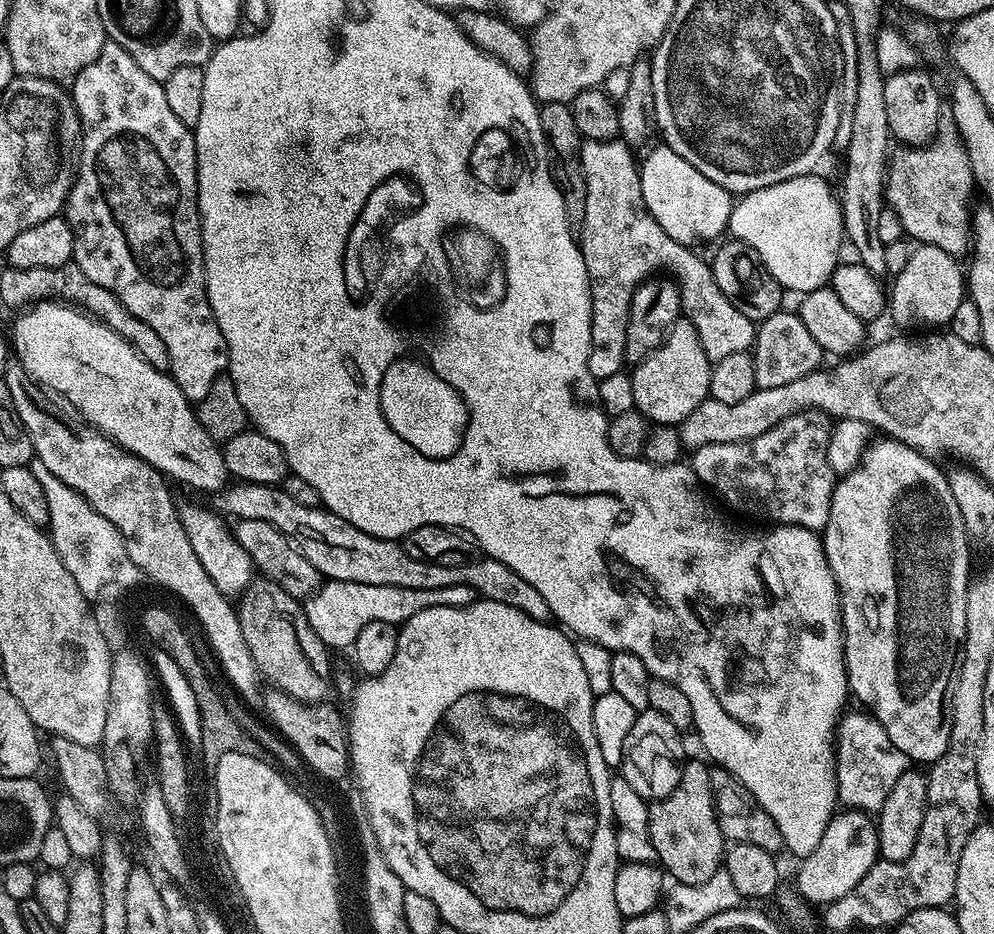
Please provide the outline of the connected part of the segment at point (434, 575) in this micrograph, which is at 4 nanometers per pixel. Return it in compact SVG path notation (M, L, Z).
M232 482L215 493L214 500L215 511L225 517L270 522L270 526L292 541L294 547L316 567L321 577L329 580L370 586L398 586L410 590L438 590L461 584L474 589L477 597L502 602L502 606L514 606L535 620L548 622L553 619L550 606L546 606L546 598L542 598L542 594L538 594L538 590L534 590L526 578L514 574L510 566L497 560L477 558L462 566L434 566L434 562L418 562L418 558L410 558L410 554L406 554L403 543L374 538L374 534L366 534L366 530L350 526L350 522L338 518L338 514L329 512L323 506L298 506L298 502L294 502L283 487L271 484Z

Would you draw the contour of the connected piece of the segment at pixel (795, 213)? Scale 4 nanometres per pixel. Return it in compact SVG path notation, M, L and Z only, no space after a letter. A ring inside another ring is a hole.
M816 175L795 176L774 186L743 193L733 203L728 219L727 231L731 239L741 240L743 244L754 249L760 256L764 269L777 280L781 289L788 291L789 288L795 294L813 292L831 281L832 271L842 260L840 243L843 245L846 240L844 216L840 213L837 195L822 177Z

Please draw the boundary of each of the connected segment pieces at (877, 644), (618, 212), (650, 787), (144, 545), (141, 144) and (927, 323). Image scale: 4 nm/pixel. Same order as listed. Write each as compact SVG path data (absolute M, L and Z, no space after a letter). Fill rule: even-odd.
M876 438L865 447L860 463L851 472L843 473L835 481L832 489L832 505L830 518L822 530L826 562L836 579L836 589L840 592L840 626L844 634L844 665L848 675L848 687L853 697L861 700L863 707L876 717L886 734L890 734L890 742L906 754L909 761L916 760L920 766L930 766L946 750L946 742L950 742L950 722L952 721L952 695L960 669L960 659L964 656L964 639L966 638L966 602L968 601L968 544L970 537L964 529L962 510L958 510L958 502L954 502L954 494L950 494L948 477L935 464L935 459L925 453L906 446L900 440Z
M617 138L606 142L584 140L580 146L580 169L584 172L586 182L586 214L583 224L578 228L578 243L580 253L586 262L588 285L592 299L592 321L590 322L590 374L596 381L610 378L615 372L625 367L624 347L626 346L626 326L632 295L636 287L653 275L655 268L669 268L671 275L680 285L680 298L683 315L698 330L698 338L702 342L702 350L706 350L709 360L715 362L730 354L749 351L756 343L757 321L746 318L726 294L718 286L712 273L711 263L699 256L699 251L689 245L674 242L666 230L651 216L643 201L642 182L637 157L632 157L629 145L623 139Z
M654 711L641 712L636 717L630 730L630 738L624 747L624 763L622 778L638 790L638 794L646 801L661 800L678 786L678 778L682 778L682 770L686 755L684 744L680 741L681 729L675 728L662 714Z
M14 378L8 380L8 389L12 395L20 425L30 438L35 459L40 460L42 466L46 466L46 470L54 474L54 478L66 482L66 486L70 486L82 498L86 498L91 508L98 510L98 514L102 514L106 522L110 522L119 530L124 537L124 545L134 566L139 568L147 579L149 576L154 583L169 588L174 595L184 599L185 606L196 615L197 622L204 627L204 636L208 639L207 647L216 656L220 669L224 672L224 680L234 689L235 695L241 696L244 699L243 703L248 706L256 706L259 700L261 703L262 677L250 654L250 646L246 646L246 638L242 638L242 626L237 609L235 607L232 609L233 601L223 596L218 586L210 582L210 574L202 570L202 562L198 562L198 554L194 554L194 549L190 546L190 538L186 538L186 530L182 530L180 512L172 501L171 490L168 489L169 481L154 466L150 466L132 452L127 452L107 436L84 426L80 426L80 429L75 432L66 421L59 420L54 413L47 412L42 405L36 404L35 398L32 397L33 385L28 384L23 384L22 381Z
M105 39L98 58L71 81L70 91L82 129L78 171L66 205L66 219L74 234L72 260L90 282L110 290L134 318L142 318L166 342L172 379L188 401L199 402L227 369L228 347L222 330L218 330L204 281L193 129L182 126L171 112L163 83L150 78L118 42L110 39Z
M933 244L917 245L905 269L893 279L888 294L888 312L902 328L926 330L951 323L960 301L966 298L966 276L957 257Z

